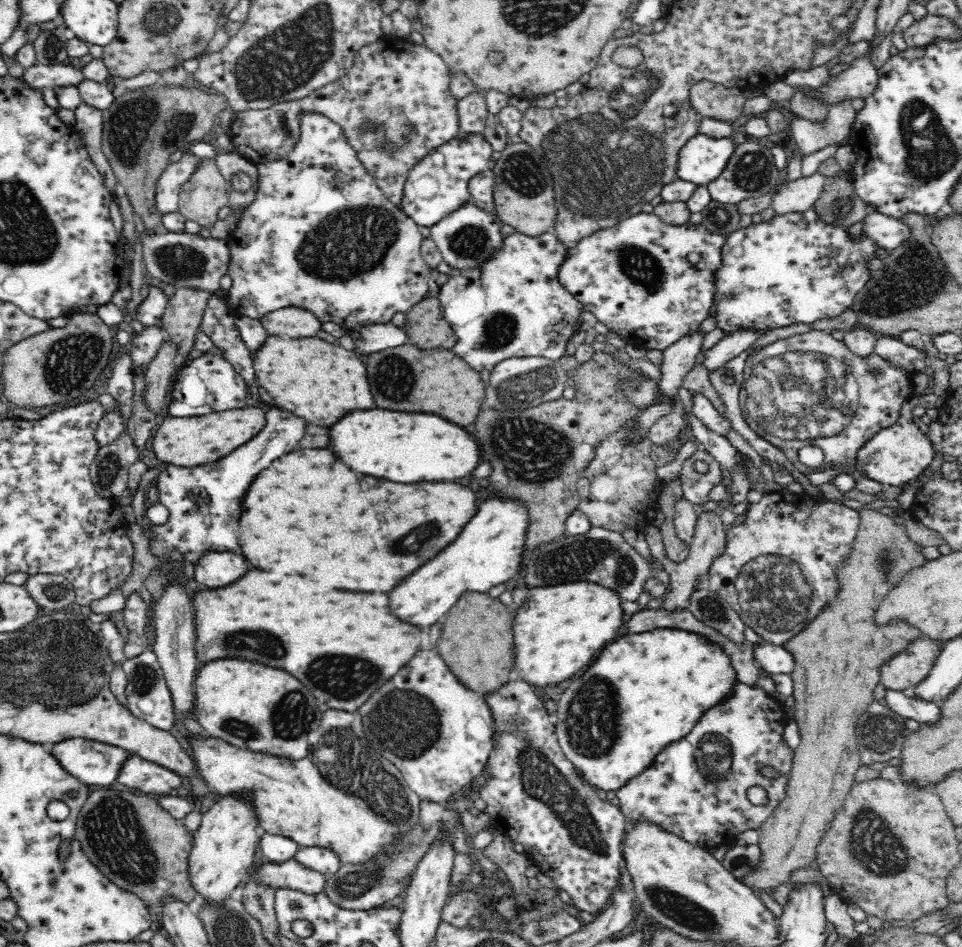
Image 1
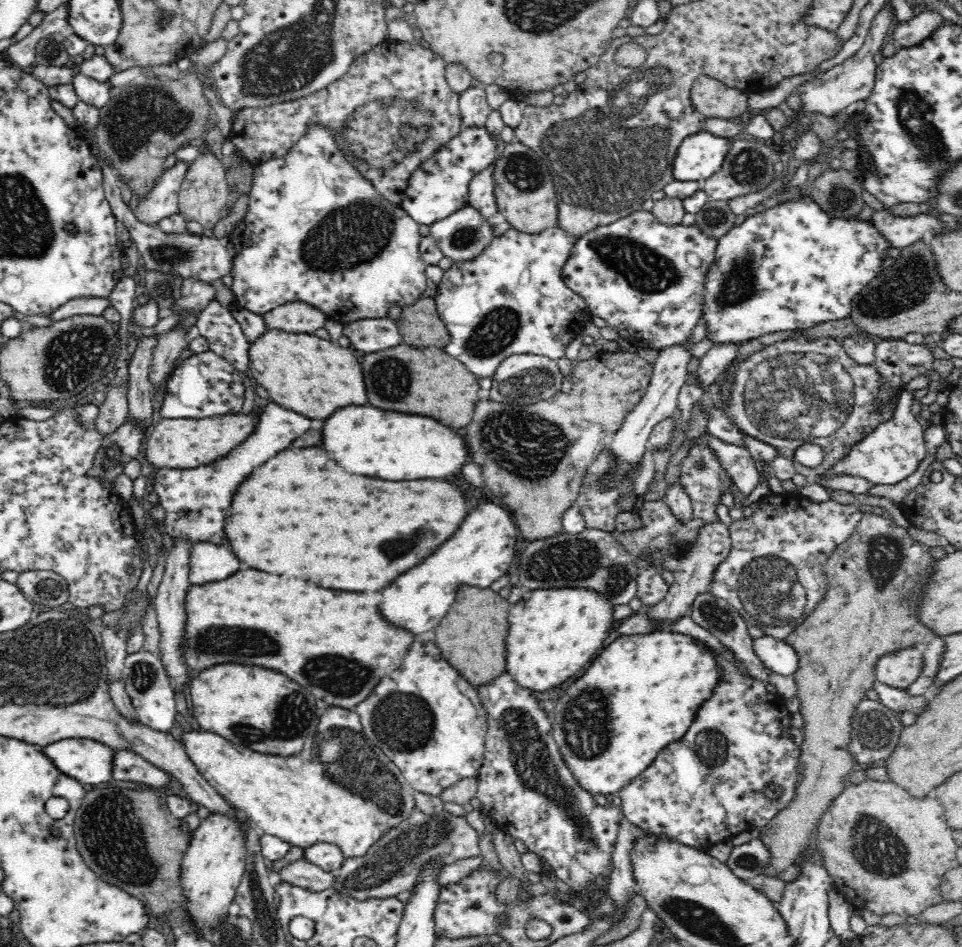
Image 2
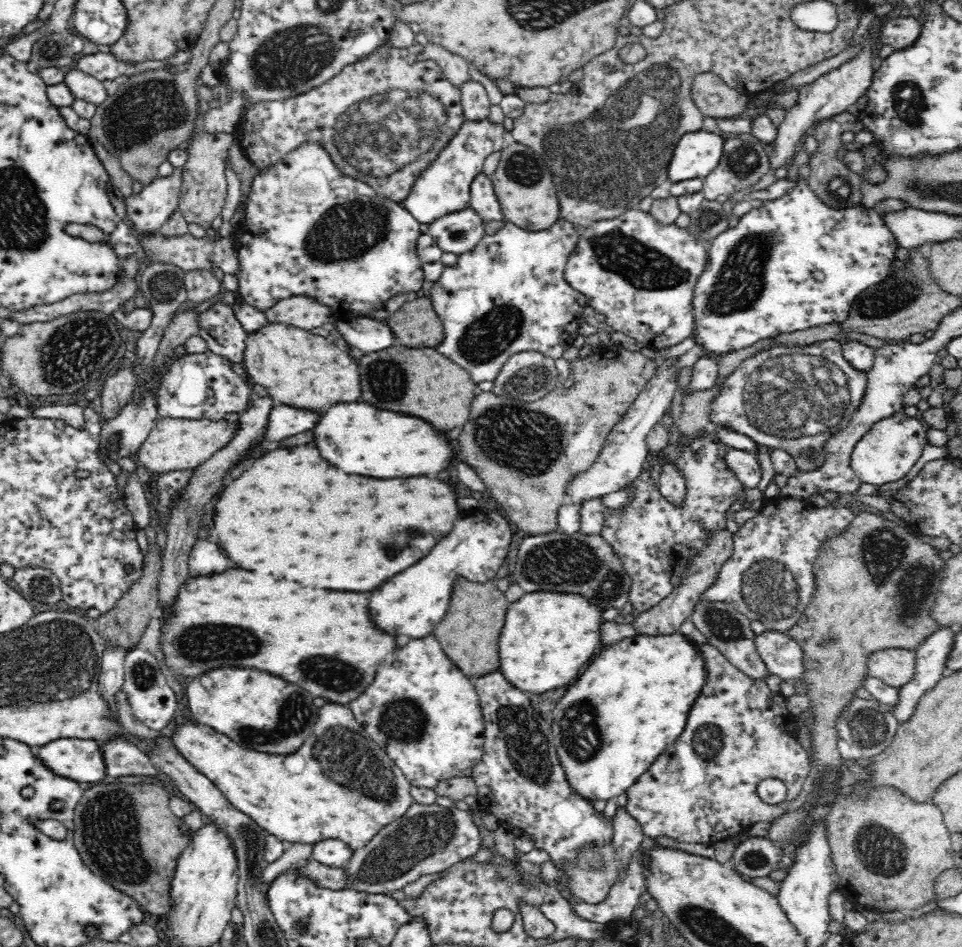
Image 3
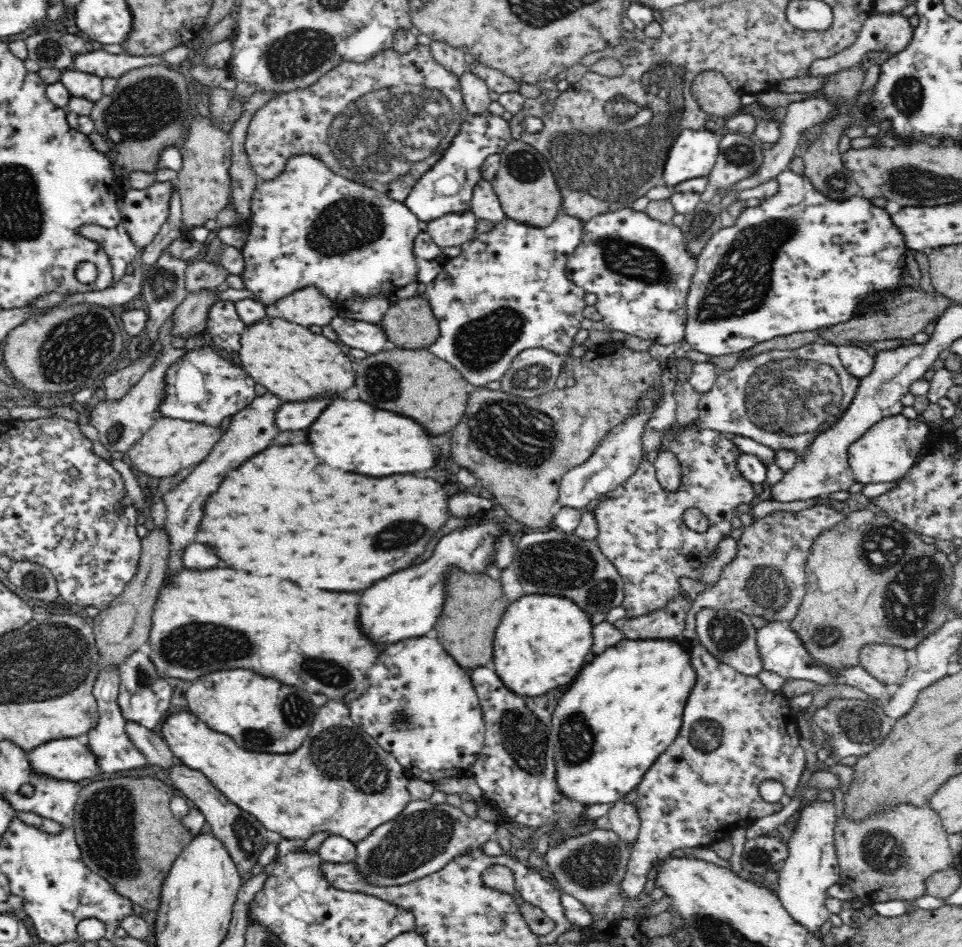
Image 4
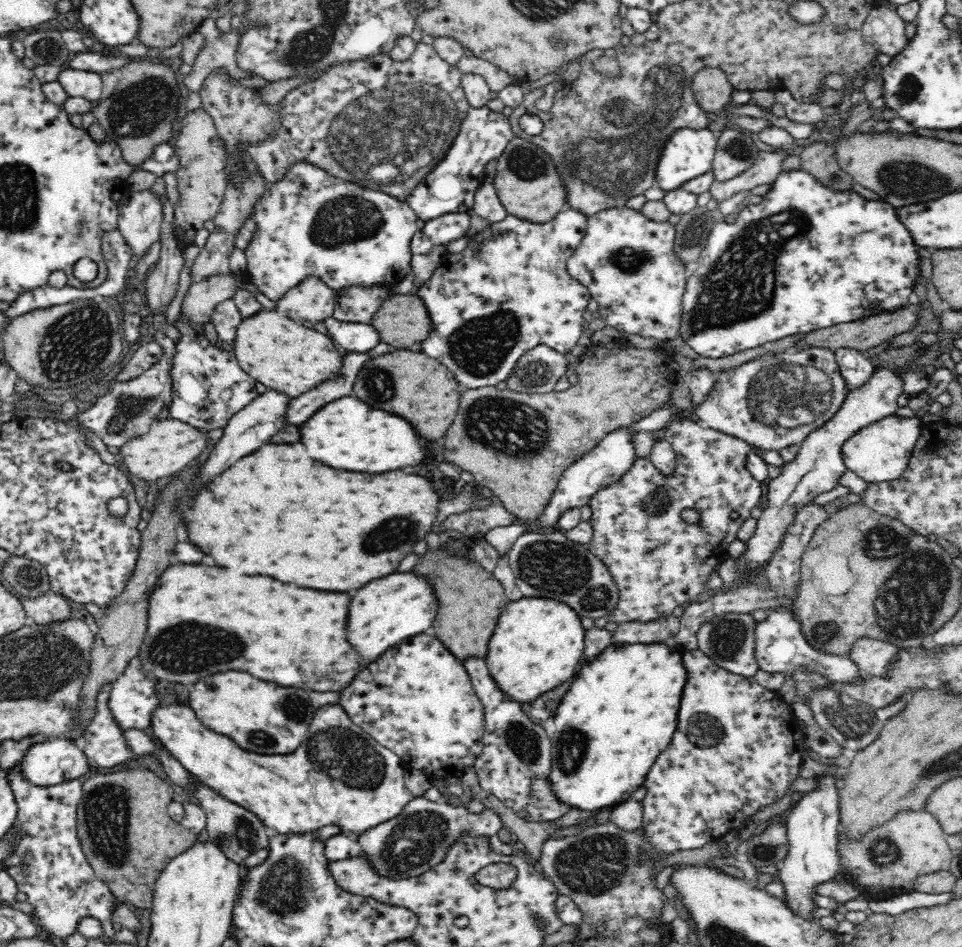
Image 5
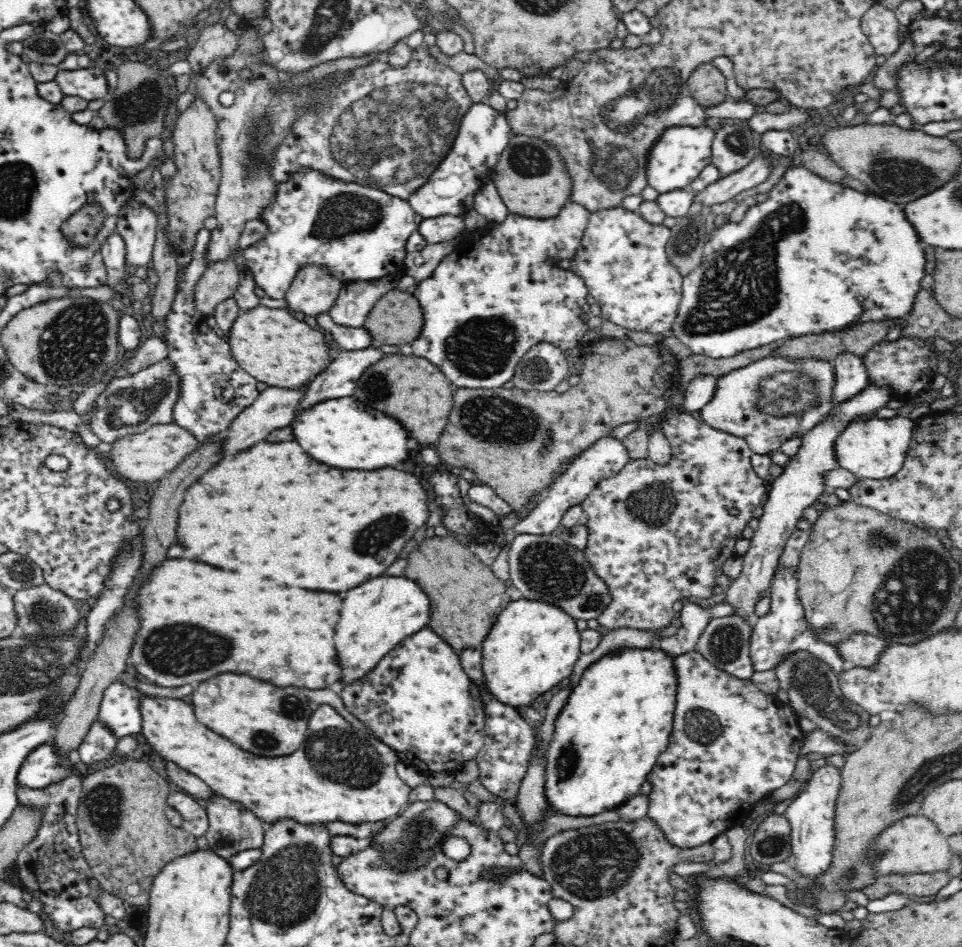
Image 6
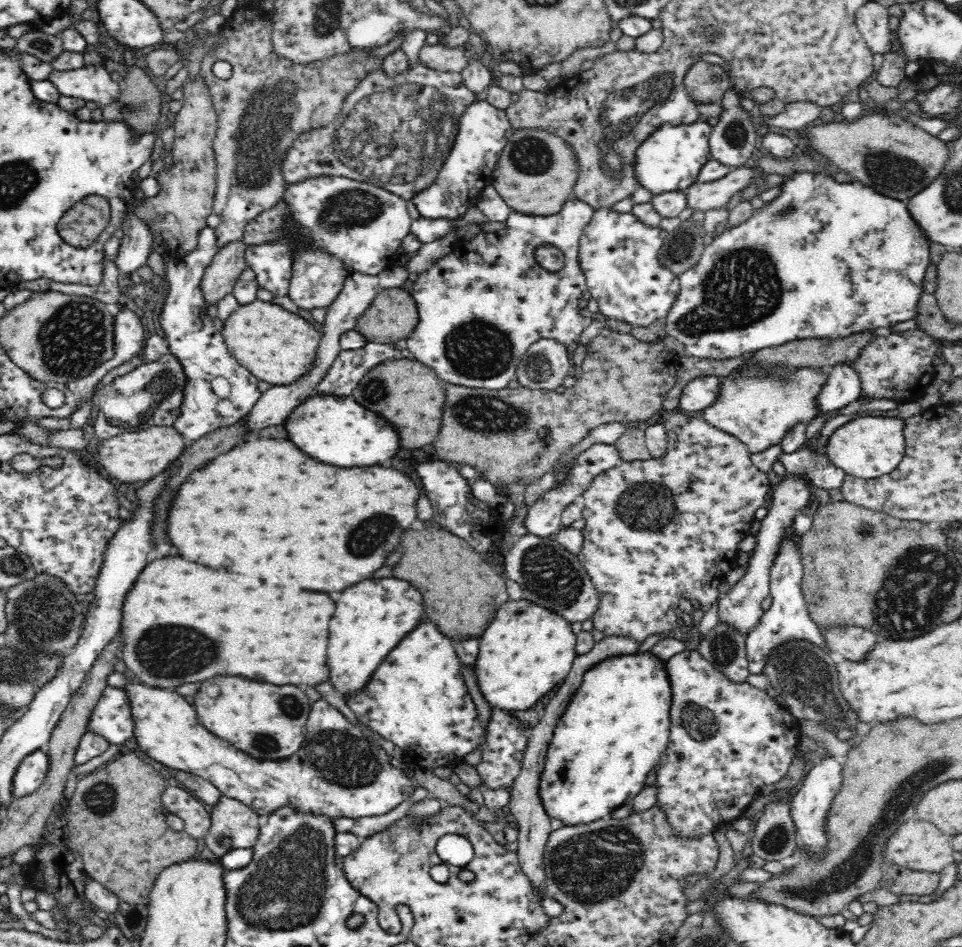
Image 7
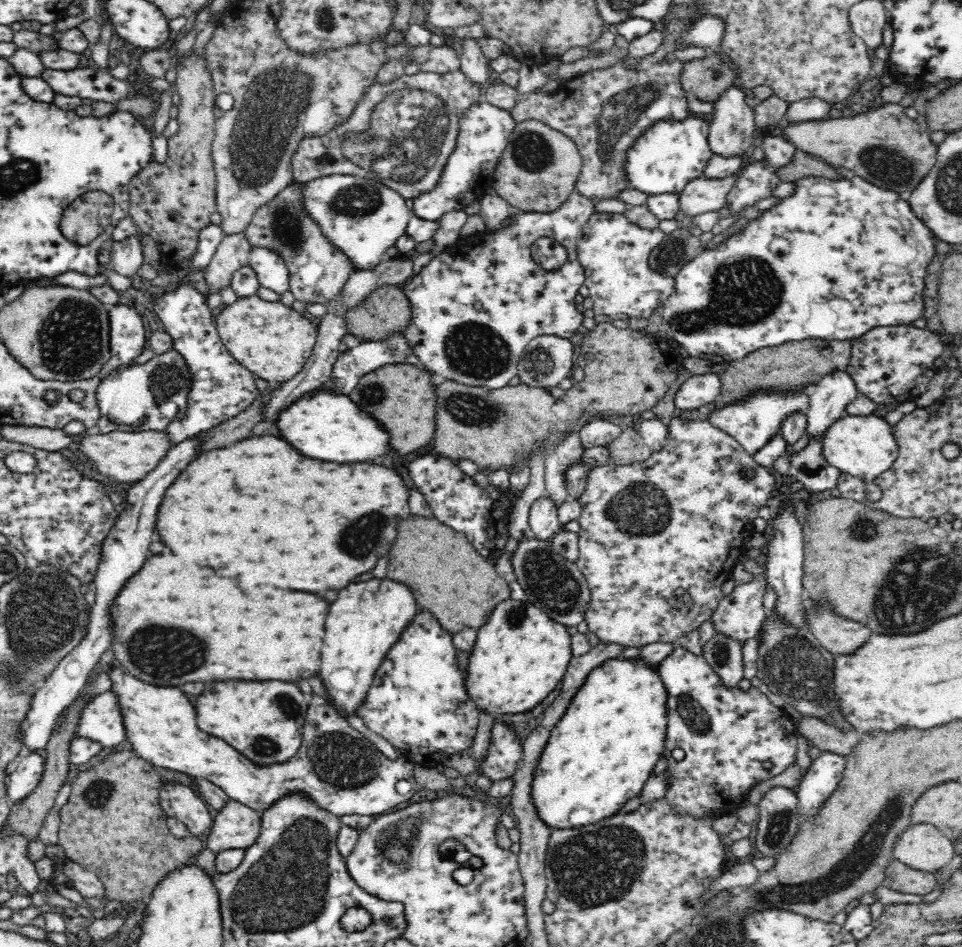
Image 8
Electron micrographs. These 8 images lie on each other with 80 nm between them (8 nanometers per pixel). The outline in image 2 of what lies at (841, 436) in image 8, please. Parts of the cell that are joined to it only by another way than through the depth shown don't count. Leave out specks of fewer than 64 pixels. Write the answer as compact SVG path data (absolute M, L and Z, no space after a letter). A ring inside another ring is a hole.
M903 388L896 402L892 420L878 425L878 428L866 436L860 443L856 443L854 450L840 462L836 462L824 474L820 473L817 480L828 482L838 475L852 475L862 478L865 483L875 485L896 485L912 474L926 458L925 431L916 414L912 413L912 405L918 403L914 392Z

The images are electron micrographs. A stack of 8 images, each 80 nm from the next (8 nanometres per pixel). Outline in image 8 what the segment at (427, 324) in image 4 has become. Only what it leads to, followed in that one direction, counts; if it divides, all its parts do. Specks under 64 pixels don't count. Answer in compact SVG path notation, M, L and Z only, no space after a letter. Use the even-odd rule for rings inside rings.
M384 285L369 293L357 307L345 314L345 324L348 324L348 333L357 336L362 341L381 341L396 334L403 334L410 324L412 307L401 286Z

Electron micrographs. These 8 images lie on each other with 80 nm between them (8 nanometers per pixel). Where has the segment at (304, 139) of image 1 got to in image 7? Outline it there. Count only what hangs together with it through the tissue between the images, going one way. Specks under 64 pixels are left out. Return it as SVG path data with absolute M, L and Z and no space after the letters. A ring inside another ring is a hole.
M314 176L294 184L287 183L281 200L282 203L286 203L285 226L282 228L282 234L276 236L276 240L248 246L244 252L246 265L255 272L259 288L268 290L272 296L287 295L295 254L308 247L316 247L318 251L332 255L340 263L344 263L344 270L348 271L348 274L376 276L379 272L394 267L401 255L397 250L404 238L411 233L412 222L414 222L408 211L407 200L401 196L371 182L360 182L344 177Z

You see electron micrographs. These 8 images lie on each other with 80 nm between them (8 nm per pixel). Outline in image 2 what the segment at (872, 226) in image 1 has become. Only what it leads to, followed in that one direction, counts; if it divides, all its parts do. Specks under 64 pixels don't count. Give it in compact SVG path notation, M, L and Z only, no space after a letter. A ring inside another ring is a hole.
M888 210L874 211L870 221L873 228L886 239L888 246L904 248L918 242L928 230L936 234L945 230L944 224L925 210L915 217L901 217Z

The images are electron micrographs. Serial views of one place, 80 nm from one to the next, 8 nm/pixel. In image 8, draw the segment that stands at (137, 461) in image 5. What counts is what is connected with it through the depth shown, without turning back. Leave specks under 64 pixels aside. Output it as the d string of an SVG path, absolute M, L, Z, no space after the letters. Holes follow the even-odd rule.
M91 431L80 442L80 452L96 465L98 472L104 476L114 478L118 483L138 483L148 473L154 472L160 462L170 454L174 448L172 440L166 431L141 431L141 432L121 432L114 431L109 434L99 434Z

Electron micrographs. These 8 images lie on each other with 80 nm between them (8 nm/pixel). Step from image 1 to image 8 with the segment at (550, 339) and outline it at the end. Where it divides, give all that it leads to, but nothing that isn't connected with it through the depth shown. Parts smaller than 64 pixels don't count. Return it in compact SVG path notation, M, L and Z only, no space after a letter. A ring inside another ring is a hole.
M578 192L572 193L568 200L561 204L559 209L554 212L516 212L510 218L512 223L508 224L504 229L486 230L482 233L476 233L468 237L462 242L458 242L458 246L452 246L446 250L442 250L442 254L436 255L431 261L421 268L420 273L412 276L412 280L401 289L408 297L412 307L412 318L410 324L405 328L403 334L406 337L408 347L414 355L418 357L419 362L433 374L440 374L445 380L451 380L466 386L486 387L489 389L497 389L508 386L508 382L517 375L517 364L521 354L527 347L527 344L539 336L556 336L562 339L574 340L578 328L582 325L585 319L584 314L576 309L576 295L579 293L580 287L584 285L585 272L581 262L577 257L577 244L579 236L583 231L584 226L590 220L590 216L595 213L595 202L580 195ZM539 238L554 238L567 250L567 259L565 263L557 271L548 271L540 267L532 257L530 257L530 246Z

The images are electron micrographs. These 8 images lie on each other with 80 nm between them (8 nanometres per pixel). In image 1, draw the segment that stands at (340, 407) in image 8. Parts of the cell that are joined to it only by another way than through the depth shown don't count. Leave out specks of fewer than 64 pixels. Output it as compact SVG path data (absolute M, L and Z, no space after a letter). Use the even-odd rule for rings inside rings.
M378 408L352 412L330 428L330 442L334 454L340 456L348 468L404 484L460 480L480 464L478 440L464 428L436 414Z

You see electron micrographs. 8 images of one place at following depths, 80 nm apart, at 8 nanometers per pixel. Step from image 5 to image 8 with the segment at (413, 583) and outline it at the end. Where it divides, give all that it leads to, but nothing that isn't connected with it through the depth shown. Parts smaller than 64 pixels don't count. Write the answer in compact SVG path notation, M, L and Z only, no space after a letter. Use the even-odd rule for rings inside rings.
M374 578L350 584L338 592L326 618L326 638L322 646L320 674L328 689L331 704L342 714L355 712L364 703L368 688L389 648L408 628L418 612L412 591L400 582L388 578Z

